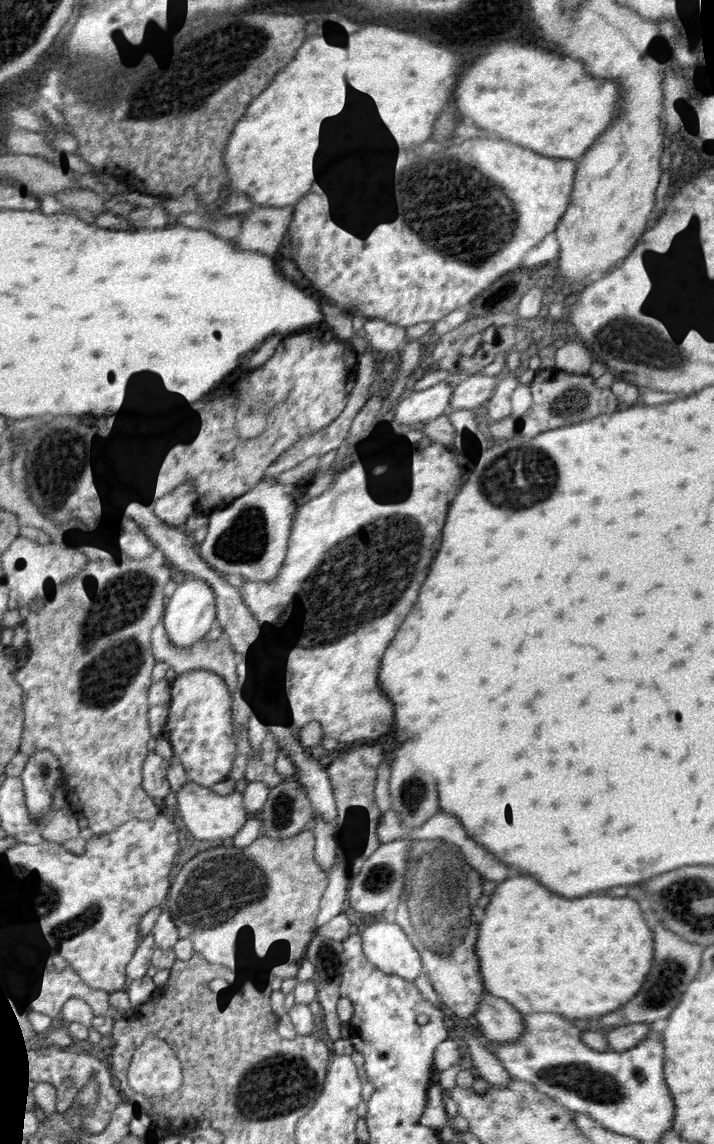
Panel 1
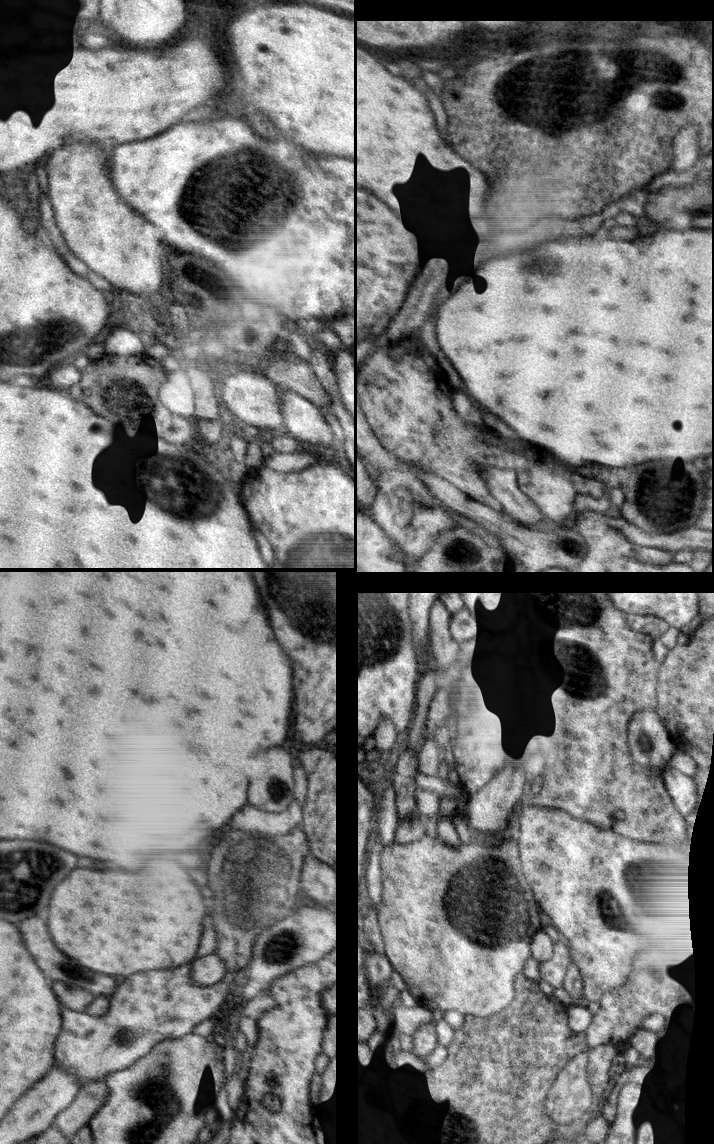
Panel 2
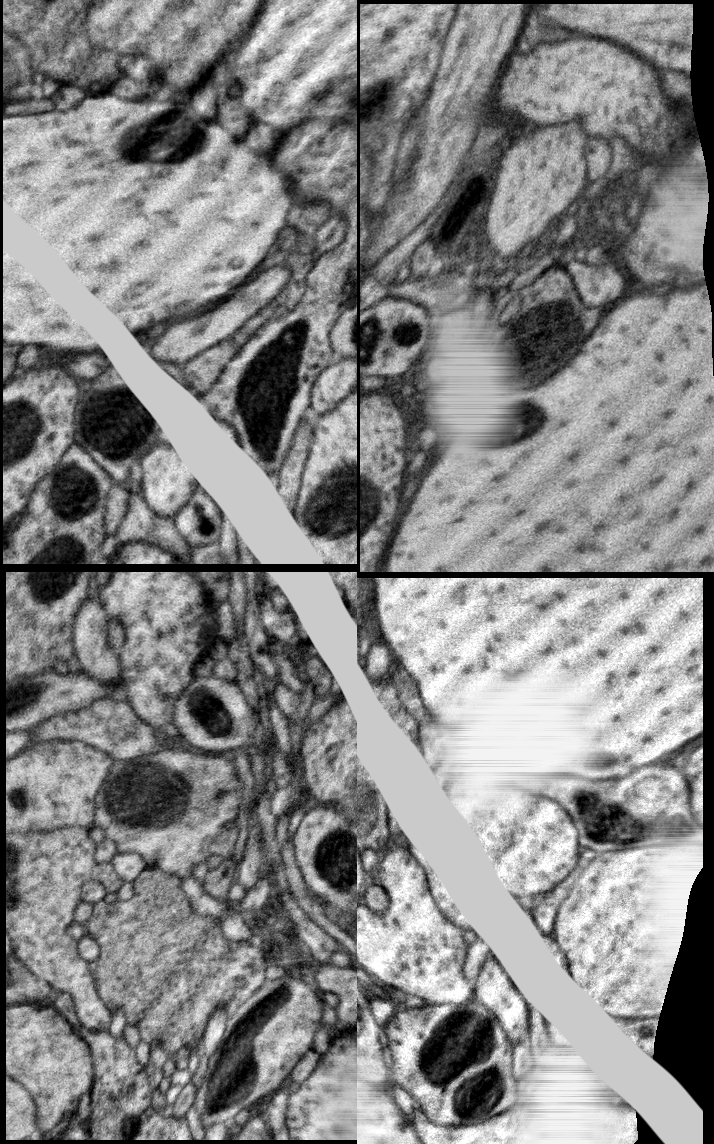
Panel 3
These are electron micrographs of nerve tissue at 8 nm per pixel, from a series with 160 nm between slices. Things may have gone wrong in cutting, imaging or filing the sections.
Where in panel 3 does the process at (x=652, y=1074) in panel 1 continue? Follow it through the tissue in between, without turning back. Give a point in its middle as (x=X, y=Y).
(x=420, y=951)

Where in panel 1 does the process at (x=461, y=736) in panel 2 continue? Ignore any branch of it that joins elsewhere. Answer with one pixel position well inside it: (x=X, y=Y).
(x=198, y=722)

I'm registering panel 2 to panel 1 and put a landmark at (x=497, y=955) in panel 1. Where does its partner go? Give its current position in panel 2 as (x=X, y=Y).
(x=194, y=934)

